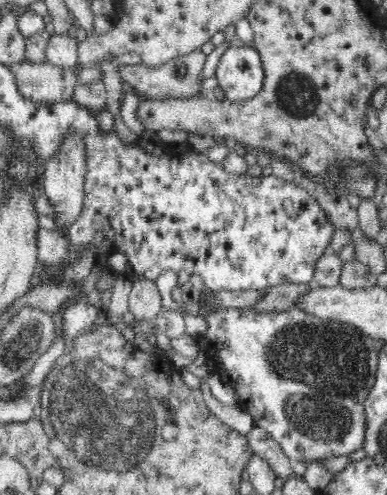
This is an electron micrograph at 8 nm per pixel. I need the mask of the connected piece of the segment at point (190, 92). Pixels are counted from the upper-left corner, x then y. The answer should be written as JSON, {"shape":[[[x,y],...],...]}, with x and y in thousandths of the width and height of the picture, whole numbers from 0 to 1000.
{"shape":[[[506,99],[496,107],[455,113],[429,127],[419,129],[419,139],[382,137],[372,129],[357,131],[305,131],[305,145],[315,162],[349,180],[349,186],[375,202],[429,202],[437,200],[483,200],[514,196],[522,182],[522,162],[517,149],[527,139],[532,111]]]}

